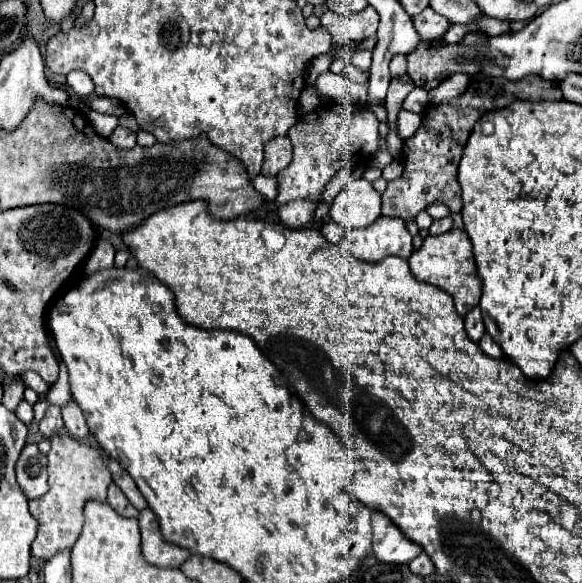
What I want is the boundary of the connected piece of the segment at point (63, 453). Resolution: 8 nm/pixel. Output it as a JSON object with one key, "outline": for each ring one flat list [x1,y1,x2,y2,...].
{"outline":[[53,435,51,451,47,453,49,465,49,491,29,501,29,511,37,519,39,529,33,541,33,557,49,561,57,553,63,553,75,545,83,529,83,507,87,501,105,501,111,473,103,465,101,451,81,443,71,435]]}

